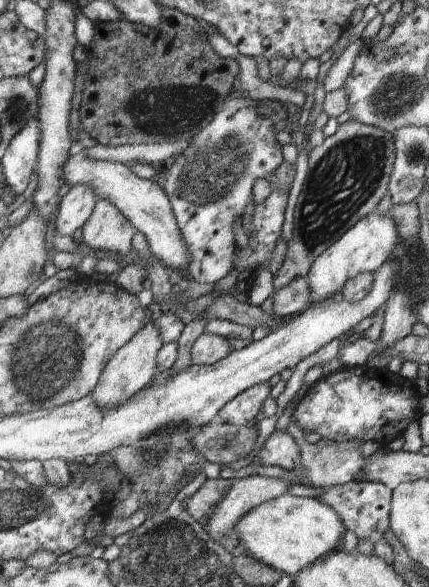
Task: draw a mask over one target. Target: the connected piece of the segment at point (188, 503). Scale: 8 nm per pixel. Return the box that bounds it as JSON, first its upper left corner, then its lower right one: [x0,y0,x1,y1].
[183,479,230,523]

